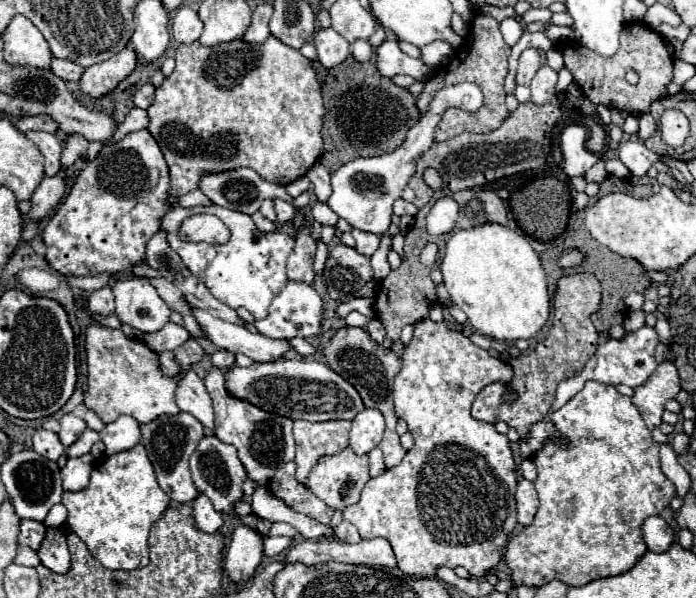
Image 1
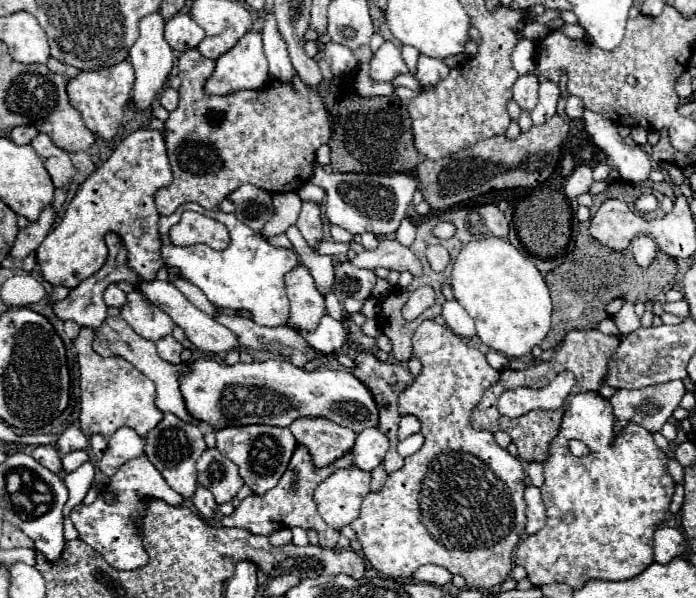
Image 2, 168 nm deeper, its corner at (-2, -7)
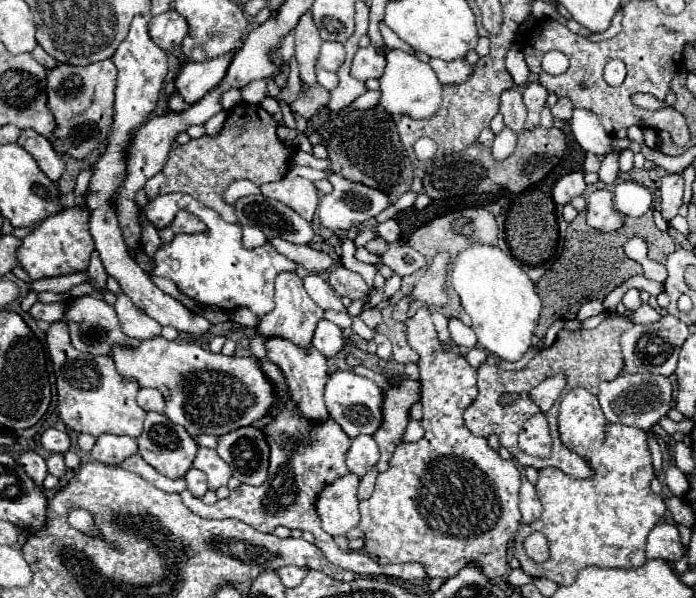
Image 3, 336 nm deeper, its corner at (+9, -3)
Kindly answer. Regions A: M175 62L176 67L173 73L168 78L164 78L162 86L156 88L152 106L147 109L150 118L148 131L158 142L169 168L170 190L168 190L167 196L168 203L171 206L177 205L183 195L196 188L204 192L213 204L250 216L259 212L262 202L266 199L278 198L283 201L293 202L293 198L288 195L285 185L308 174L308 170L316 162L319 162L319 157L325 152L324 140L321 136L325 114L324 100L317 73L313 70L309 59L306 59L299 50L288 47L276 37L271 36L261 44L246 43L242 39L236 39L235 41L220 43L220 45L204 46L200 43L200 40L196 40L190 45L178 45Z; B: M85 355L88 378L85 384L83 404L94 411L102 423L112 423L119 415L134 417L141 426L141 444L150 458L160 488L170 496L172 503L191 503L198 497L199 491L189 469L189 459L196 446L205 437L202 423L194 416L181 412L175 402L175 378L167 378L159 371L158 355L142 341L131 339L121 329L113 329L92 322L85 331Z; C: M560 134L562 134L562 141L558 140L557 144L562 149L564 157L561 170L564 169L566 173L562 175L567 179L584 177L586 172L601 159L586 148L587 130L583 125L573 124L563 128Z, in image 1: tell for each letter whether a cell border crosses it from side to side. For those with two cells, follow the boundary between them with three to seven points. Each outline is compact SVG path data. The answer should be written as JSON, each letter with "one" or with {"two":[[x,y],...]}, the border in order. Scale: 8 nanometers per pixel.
{"A":{"two":[[284,186],[263,179],[251,167],[238,167],[206,174],[199,181],[199,187]]},"B":{"two":[[180,412],[176,414],[162,414],[141,426]]},"C":"one"}

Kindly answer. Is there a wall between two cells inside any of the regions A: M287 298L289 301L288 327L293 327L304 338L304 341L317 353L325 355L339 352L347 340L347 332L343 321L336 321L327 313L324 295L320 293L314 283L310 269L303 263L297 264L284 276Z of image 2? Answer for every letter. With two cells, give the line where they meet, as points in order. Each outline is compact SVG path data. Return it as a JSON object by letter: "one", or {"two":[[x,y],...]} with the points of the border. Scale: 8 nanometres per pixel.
{"A":{"two":[[326,313],[317,321],[313,329],[296,329]]}}

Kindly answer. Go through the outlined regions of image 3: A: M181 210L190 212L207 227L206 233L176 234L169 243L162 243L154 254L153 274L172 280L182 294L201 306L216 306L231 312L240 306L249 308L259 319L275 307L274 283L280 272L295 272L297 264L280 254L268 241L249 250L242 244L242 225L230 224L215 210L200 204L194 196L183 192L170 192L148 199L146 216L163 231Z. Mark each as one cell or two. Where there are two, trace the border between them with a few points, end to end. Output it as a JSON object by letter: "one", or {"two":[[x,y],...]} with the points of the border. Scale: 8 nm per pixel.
{"A":"one"}

